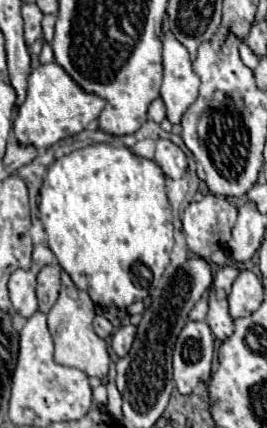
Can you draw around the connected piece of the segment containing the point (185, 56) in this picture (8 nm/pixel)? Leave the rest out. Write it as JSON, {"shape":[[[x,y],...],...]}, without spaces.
{"shape":[[[167,19],[163,23],[163,85],[161,99],[167,107],[167,119],[179,123],[181,115],[193,105],[199,95],[199,77],[191,69],[189,51],[171,35]]]}

